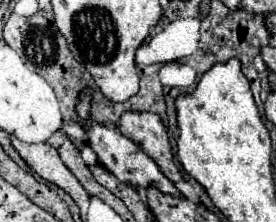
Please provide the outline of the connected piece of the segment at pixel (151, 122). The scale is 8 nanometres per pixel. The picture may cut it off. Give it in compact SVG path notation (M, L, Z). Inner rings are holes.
M124 112L118 130L136 142L136 146L146 152L172 182L182 178L182 172L174 164L172 146L168 140L168 130L162 118L154 112Z

